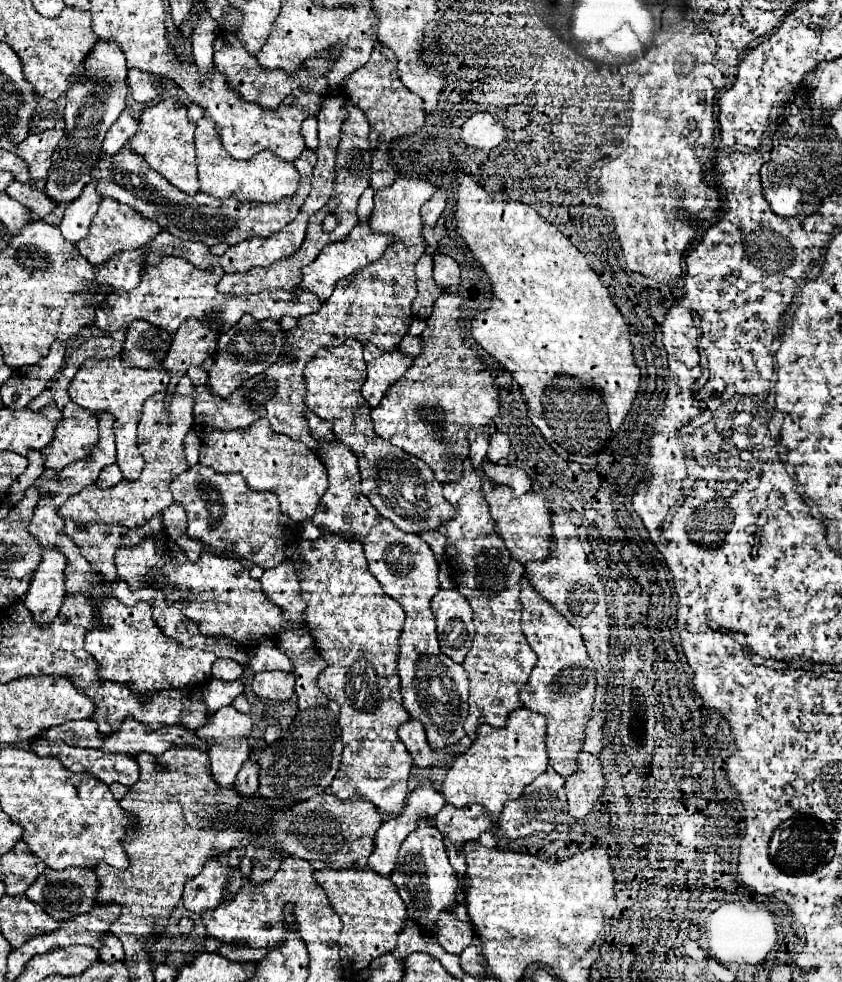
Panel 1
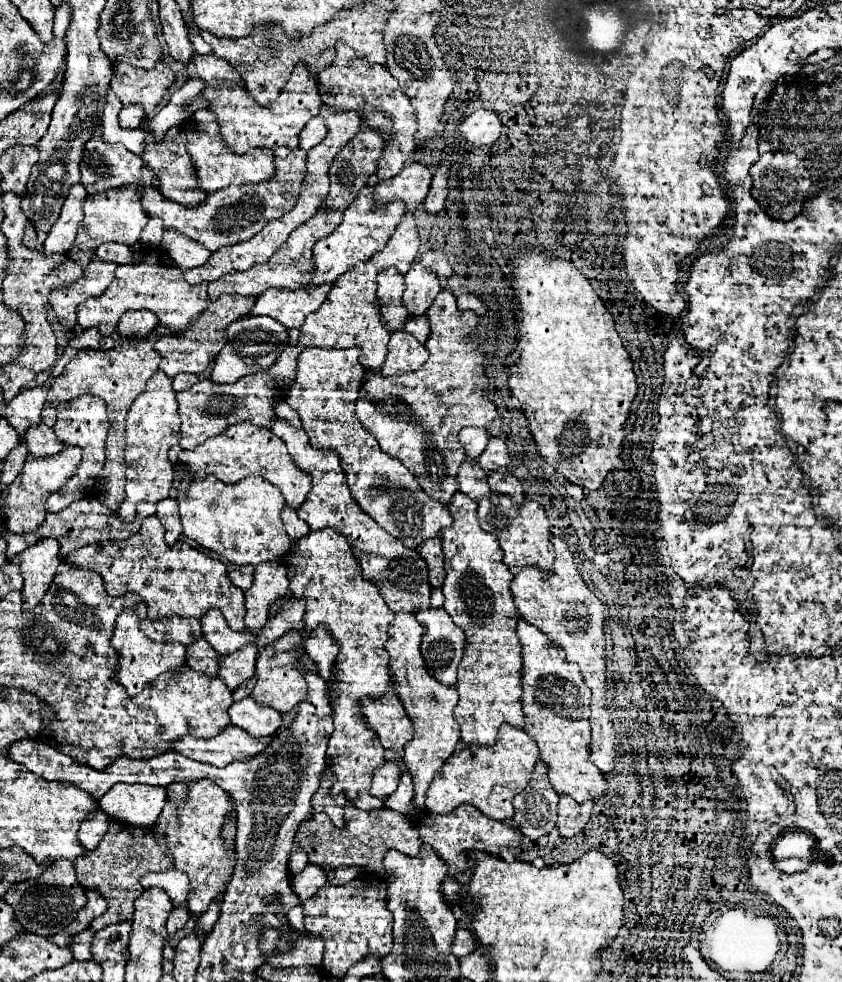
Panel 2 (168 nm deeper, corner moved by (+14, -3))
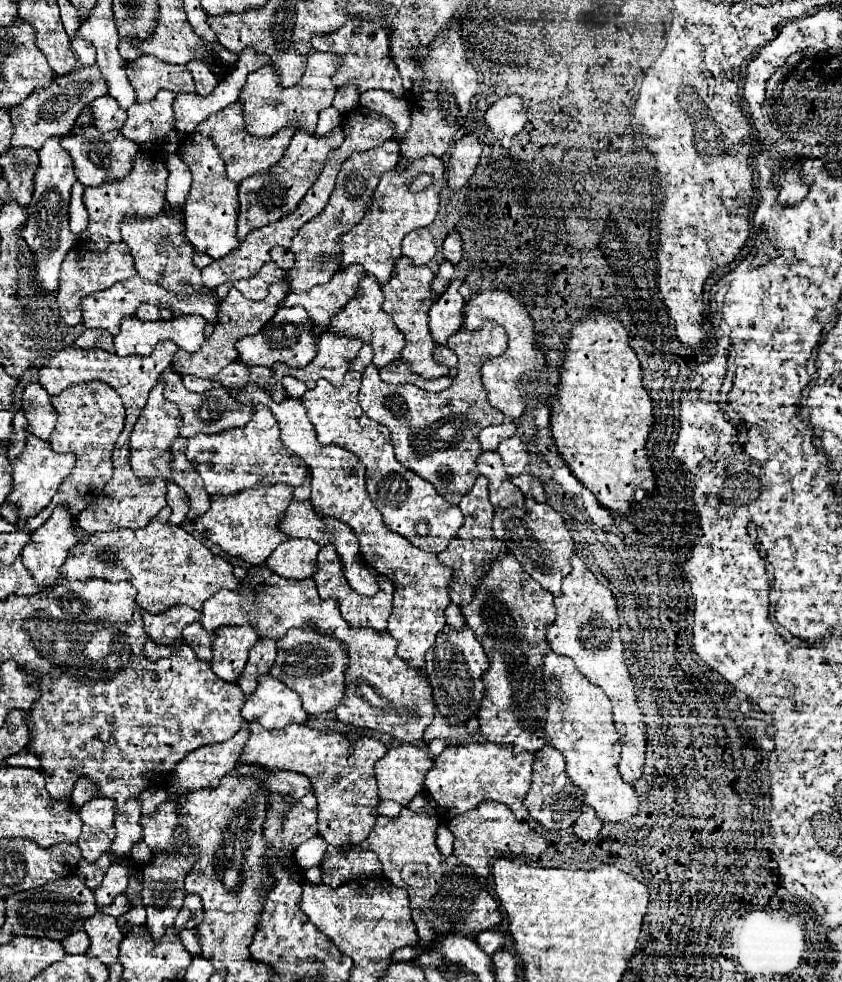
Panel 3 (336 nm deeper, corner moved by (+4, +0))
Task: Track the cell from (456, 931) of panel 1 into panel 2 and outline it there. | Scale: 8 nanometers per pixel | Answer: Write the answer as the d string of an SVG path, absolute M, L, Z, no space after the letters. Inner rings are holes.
M462 929L462 931L456 933L452 947L454 947L452 951L454 951L456 957L466 957L466 955L476 951L476 937L468 929Z

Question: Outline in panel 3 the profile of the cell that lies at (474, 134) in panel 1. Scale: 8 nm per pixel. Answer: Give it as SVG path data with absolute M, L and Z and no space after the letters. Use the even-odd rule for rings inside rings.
M506 96L486 110L484 119L496 138L514 136L526 124L526 110L518 96Z

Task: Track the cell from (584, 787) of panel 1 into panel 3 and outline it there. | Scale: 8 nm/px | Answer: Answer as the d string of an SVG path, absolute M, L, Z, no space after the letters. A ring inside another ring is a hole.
M582 806L580 818L574 822L572 828L574 828L574 834L576 834L580 840L588 842L588 840L592 840L592 838L600 832L600 828L602 828L602 820L594 814L592 808Z

